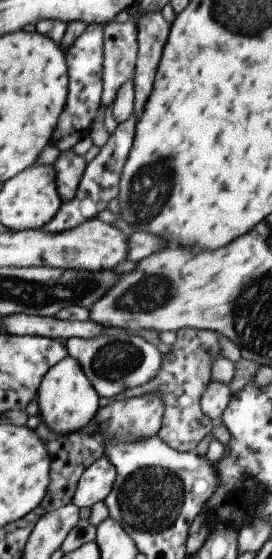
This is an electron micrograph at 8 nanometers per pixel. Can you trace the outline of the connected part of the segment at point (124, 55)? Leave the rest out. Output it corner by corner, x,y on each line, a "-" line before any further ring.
130,18
124,23
108,22
102,29
102,92
100,106
105,110
112,103
119,86
132,77
137,53
136,25

